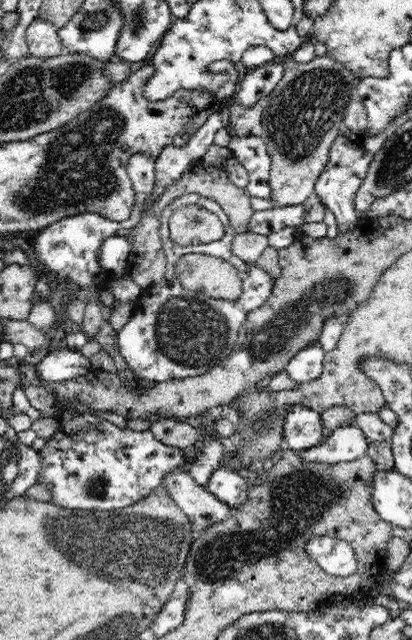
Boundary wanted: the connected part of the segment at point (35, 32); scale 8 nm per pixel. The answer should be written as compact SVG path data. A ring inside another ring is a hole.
M37 16L26 30L29 56L35 58L57 56L63 50L57 30L54 24Z

